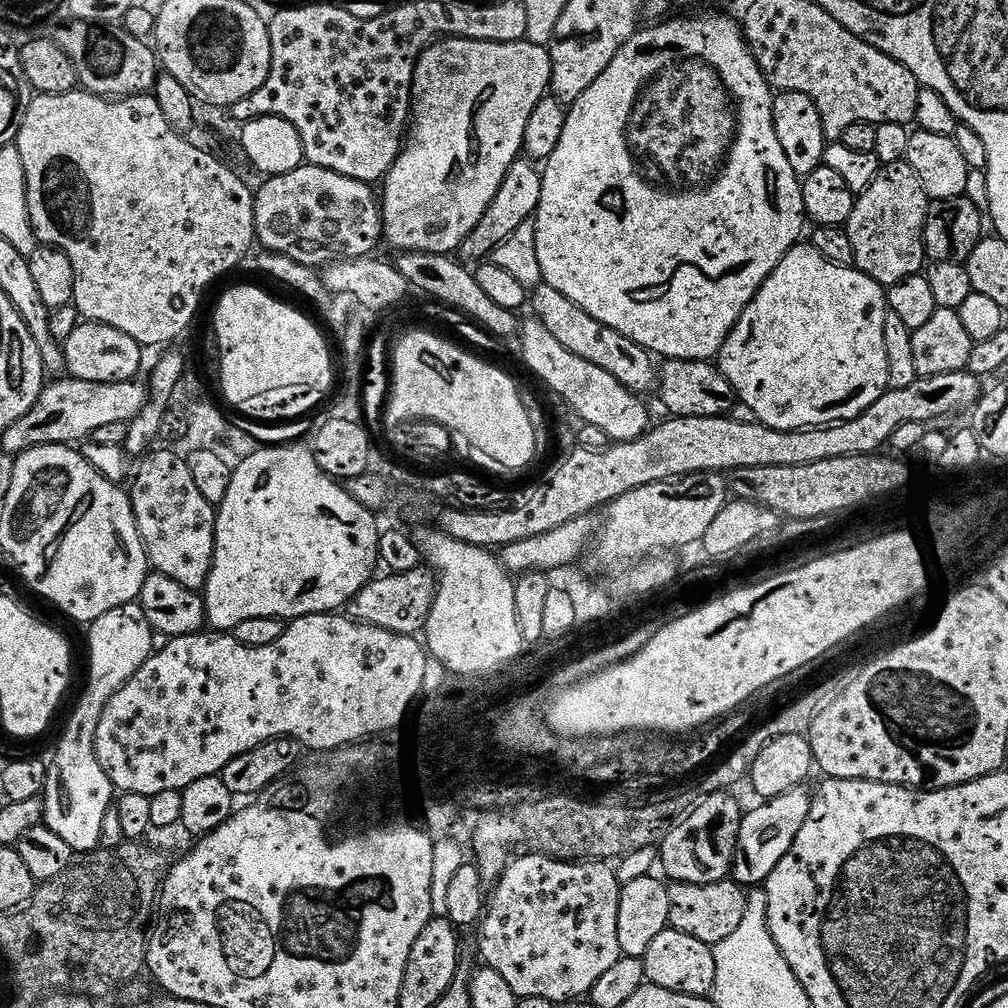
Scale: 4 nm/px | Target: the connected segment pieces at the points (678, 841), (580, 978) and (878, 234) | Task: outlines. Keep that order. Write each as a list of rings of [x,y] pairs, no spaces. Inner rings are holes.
[[[731,795],[710,796],[689,812],[677,828],[664,835],[658,847],[658,860],[664,863],[669,881],[678,884],[717,884],[732,876],[732,865],[740,842],[740,804]]]
[[[529,854],[521,855],[521,860],[513,859],[511,863],[509,863],[508,867],[505,869],[503,875],[498,880],[498,883],[495,885],[496,893],[493,896],[490,896],[490,899],[486,904],[486,911],[483,913],[482,919],[479,921],[478,929],[480,928],[480,956],[484,959],[483,963],[497,971],[498,974],[502,976],[506,980],[506,982],[510,986],[510,990],[513,991],[513,994],[517,998],[523,998],[525,1000],[535,1000],[537,1002],[543,1002],[543,1000],[553,1000],[554,1003],[560,1004],[563,1000],[568,1000],[571,996],[584,996],[587,997],[593,986],[598,982],[598,978],[602,978],[602,974],[606,974],[606,970],[612,969],[613,966],[619,962],[622,958],[622,953],[620,947],[618,946],[618,902],[620,901],[620,889],[622,887],[621,881],[618,879],[616,881],[616,876],[611,872],[611,867],[601,866],[596,862],[565,862],[562,860],[553,860],[548,856],[534,856]]]
[[[906,160],[887,165],[887,168],[880,175],[877,175],[872,184],[864,192],[859,193],[854,210],[846,225],[850,246],[853,247],[855,267],[872,280],[878,281],[881,286],[900,284],[912,276],[921,275],[926,264],[924,223],[928,217],[929,207],[930,197],[925,192],[924,186],[912,165]]]

